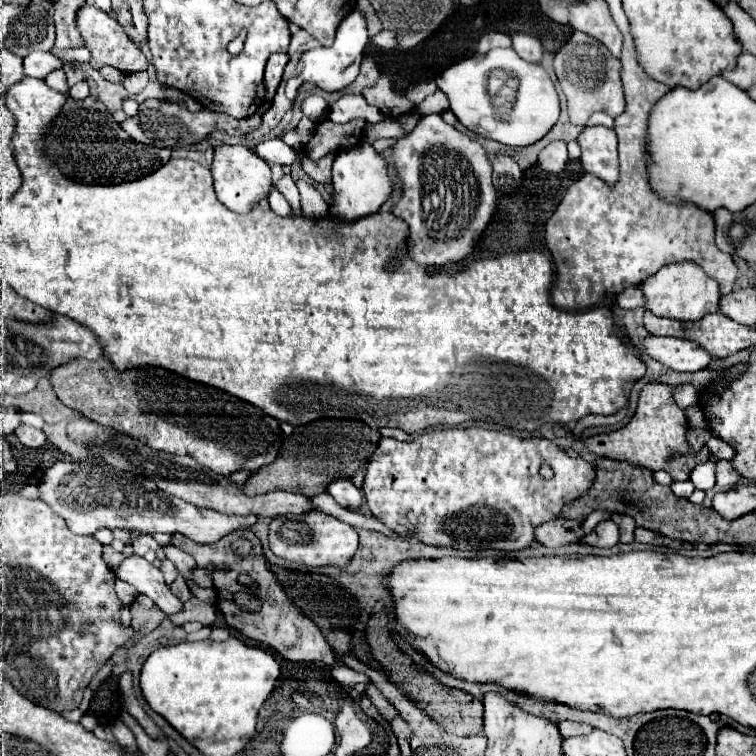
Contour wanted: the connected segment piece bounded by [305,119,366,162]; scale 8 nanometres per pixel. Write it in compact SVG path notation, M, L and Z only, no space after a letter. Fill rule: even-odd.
M329 119L317 124L315 134L311 138L311 144L305 146L307 156L311 154L311 160L321 160L329 150L339 150L345 146L357 146L365 128L365 120L353 120L346 124L338 124Z

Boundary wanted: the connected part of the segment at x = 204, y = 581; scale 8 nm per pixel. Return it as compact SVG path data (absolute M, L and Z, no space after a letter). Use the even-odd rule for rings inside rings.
M195 568L195 570L193 570L193 578L195 578L195 582L197 582L201 588L213 588L213 578L211 578L211 572L209 572L209 570Z

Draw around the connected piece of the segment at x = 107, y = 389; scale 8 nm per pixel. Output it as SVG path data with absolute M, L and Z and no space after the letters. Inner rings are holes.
M105 358L91 362L91 360L73 360L71 364L59 366L49 376L57 398L81 412L83 416L115 428L117 432L127 432L129 436L135 436L137 440L151 444L155 450L165 450L169 454L177 456L191 456L199 464L209 466L219 476L229 476L237 470L249 470L255 472L261 466L273 462L277 458L279 446L283 442L279 422L271 416L267 416L263 410L227 394L217 388L189 382L181 376L175 376L173 372L165 372L159 368L135 368L127 372L117 372L113 364Z

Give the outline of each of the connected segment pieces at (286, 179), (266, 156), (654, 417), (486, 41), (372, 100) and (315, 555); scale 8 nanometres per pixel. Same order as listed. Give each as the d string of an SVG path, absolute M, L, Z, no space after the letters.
M283 176L283 178L275 184L275 188L287 198L287 202L293 206L295 212L301 210L301 204L299 204L299 190L297 190L297 184L293 182L291 176Z
M267 138L255 146L255 154L265 162L275 162L279 166L293 166L301 162L301 152L287 146L281 138Z
M647 382L641 388L637 412L631 418L631 422L627 426L623 426L621 430L613 430L609 434L589 436L585 440L585 446L589 452L603 456L603 458L629 462L631 466L643 466L643 468L649 468L653 472L665 470L671 474L673 480L689 480L691 470L697 464L709 460L709 450L703 448L699 452L691 452L689 444L685 442L685 430L687 430L685 410L681 410L675 404L671 386Z
M503 32L483 34L481 40L479 40L479 44L477 44L477 52L479 52L479 54L485 54L485 52L489 52L489 50L495 48L495 46L501 46L501 48L511 46L511 36L503 34Z
M379 78L379 82L373 88L365 88L363 96L369 104L377 106L381 112L385 112L391 118L399 118L413 110L413 104L405 96L393 92L387 78Z
M323 512L277 516L269 524L269 548L279 558L307 566L347 566L357 550L357 532L353 526Z

